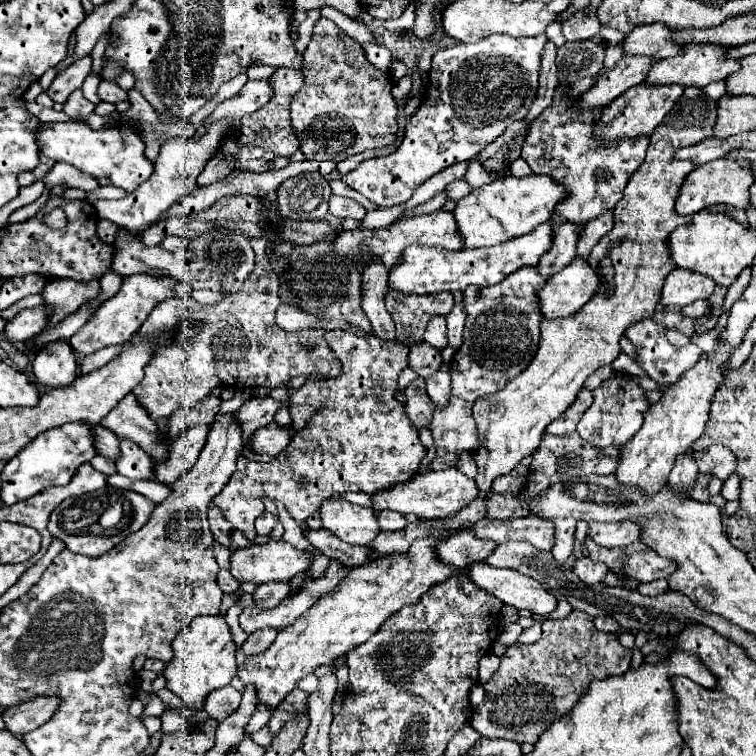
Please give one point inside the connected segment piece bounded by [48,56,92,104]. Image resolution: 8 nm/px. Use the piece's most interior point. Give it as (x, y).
(64, 84)

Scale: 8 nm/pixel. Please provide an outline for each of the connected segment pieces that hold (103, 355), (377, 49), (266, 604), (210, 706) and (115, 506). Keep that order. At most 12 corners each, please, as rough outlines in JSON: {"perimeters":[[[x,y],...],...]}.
{"perimeters":[[[118,346],[84,356],[82,372],[104,366],[118,352]],[[366,44],[364,52],[372,66],[390,70],[388,48]],[[268,582],[256,588],[254,602],[270,610],[290,592],[288,582]],[[224,686],[208,694],[204,710],[218,722],[240,706],[242,694]],[[118,488],[64,500],[52,536],[102,556],[148,522],[154,502]]]}

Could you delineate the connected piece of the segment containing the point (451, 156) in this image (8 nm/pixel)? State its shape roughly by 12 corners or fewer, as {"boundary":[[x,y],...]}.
{"boundary":[[546,34],[432,56],[400,148],[342,180],[380,208],[528,114]]}

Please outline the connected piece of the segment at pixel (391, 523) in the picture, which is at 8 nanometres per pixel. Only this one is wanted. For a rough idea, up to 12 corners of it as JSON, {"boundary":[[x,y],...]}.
{"boundary":[[378,512],[382,530],[404,530],[404,514]]}

